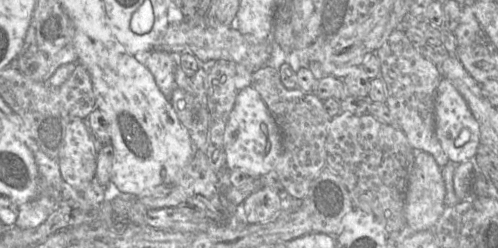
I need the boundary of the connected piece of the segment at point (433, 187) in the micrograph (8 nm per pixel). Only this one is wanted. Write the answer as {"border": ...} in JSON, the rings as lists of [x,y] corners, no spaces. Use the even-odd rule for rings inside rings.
{"border":[[[415,151],[405,194],[405,223],[416,231],[433,230],[442,214],[446,188],[434,157]]]}

